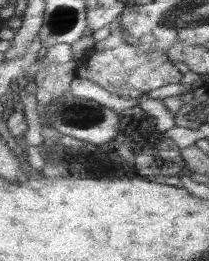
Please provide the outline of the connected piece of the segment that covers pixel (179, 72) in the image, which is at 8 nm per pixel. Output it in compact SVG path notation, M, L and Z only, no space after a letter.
M121 17L115 19L111 24L111 36L101 40L99 44L87 51L80 59L77 68L77 77L89 79L107 90L112 95L119 94L119 89L125 85L133 86L144 93L167 86L168 84L179 84L183 78L184 68L170 59L169 53L165 51L145 51L137 49L127 40L127 33L121 27Z

